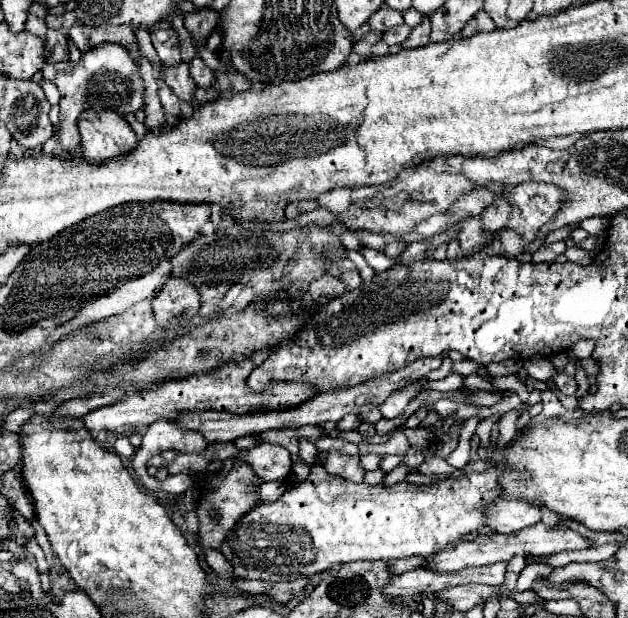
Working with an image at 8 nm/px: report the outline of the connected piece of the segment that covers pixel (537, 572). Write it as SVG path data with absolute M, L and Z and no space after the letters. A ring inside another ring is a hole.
M527 564L519 575L517 581L517 591L525 595L528 591L531 591L531 583L537 576L547 577L553 571L551 566L545 564Z

